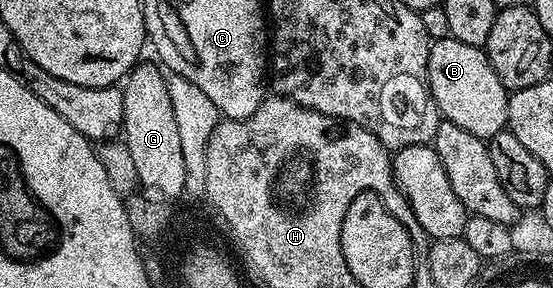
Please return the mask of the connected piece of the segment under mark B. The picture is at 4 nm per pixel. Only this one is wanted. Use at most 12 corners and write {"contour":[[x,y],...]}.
{"contour":[[451,36],[429,47],[442,118],[488,139],[509,93],[484,48]]}

